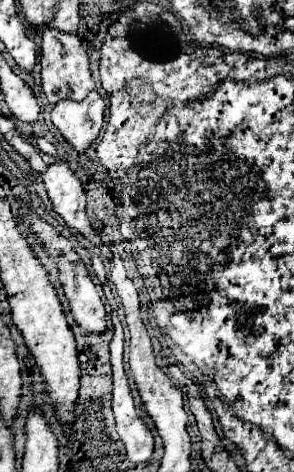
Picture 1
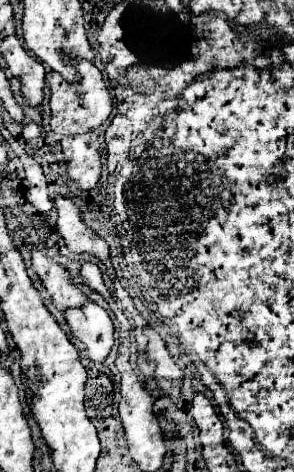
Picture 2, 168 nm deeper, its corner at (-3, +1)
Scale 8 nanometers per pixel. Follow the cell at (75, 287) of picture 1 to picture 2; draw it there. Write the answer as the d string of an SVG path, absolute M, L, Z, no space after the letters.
M86 302L82 308L64 312L64 320L84 348L92 362L102 364L114 346L114 324L104 308L94 302Z

